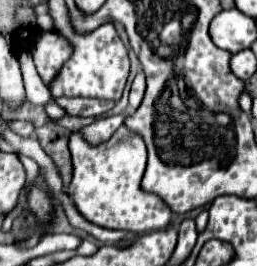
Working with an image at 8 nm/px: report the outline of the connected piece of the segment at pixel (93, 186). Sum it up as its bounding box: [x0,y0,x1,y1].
[67,125,171,233]

